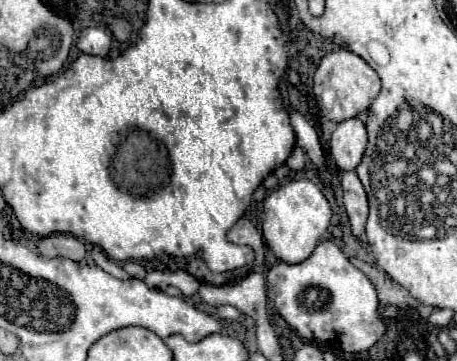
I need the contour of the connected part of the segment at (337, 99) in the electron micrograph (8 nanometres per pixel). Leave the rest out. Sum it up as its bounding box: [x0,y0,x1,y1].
[313,49,381,123]

